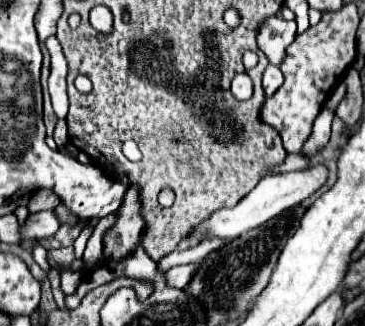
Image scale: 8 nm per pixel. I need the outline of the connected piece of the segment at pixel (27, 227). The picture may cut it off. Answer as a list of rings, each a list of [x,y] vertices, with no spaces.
[[[47,210],[47,212],[35,212],[29,214],[29,218],[25,220],[25,224],[19,226],[19,234],[25,240],[41,240],[41,238],[49,238],[59,230],[59,220],[55,216],[55,212]]]

